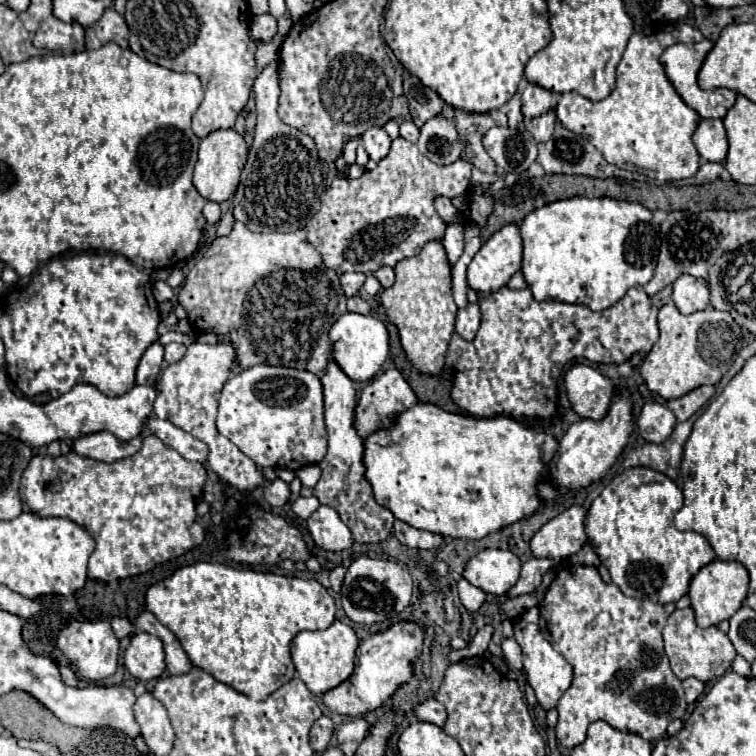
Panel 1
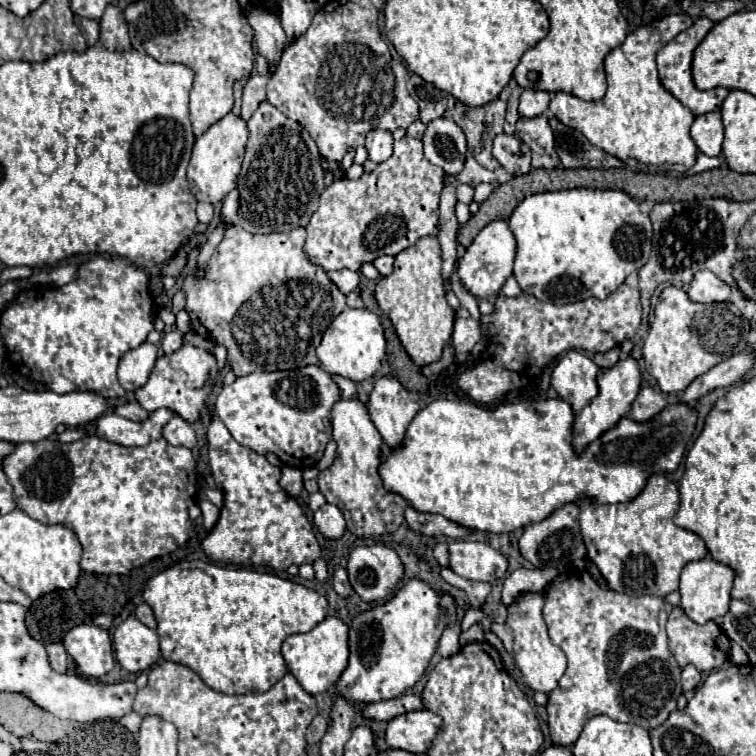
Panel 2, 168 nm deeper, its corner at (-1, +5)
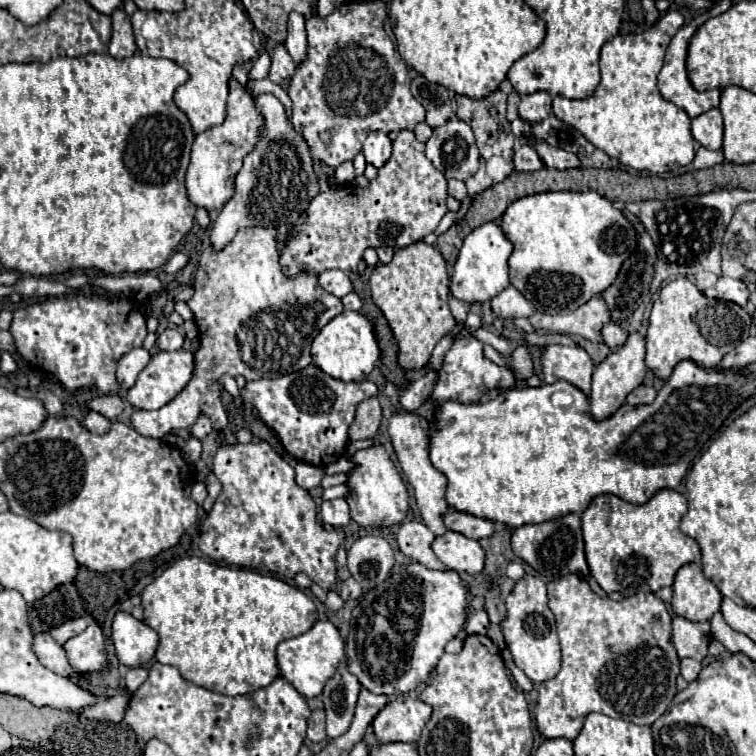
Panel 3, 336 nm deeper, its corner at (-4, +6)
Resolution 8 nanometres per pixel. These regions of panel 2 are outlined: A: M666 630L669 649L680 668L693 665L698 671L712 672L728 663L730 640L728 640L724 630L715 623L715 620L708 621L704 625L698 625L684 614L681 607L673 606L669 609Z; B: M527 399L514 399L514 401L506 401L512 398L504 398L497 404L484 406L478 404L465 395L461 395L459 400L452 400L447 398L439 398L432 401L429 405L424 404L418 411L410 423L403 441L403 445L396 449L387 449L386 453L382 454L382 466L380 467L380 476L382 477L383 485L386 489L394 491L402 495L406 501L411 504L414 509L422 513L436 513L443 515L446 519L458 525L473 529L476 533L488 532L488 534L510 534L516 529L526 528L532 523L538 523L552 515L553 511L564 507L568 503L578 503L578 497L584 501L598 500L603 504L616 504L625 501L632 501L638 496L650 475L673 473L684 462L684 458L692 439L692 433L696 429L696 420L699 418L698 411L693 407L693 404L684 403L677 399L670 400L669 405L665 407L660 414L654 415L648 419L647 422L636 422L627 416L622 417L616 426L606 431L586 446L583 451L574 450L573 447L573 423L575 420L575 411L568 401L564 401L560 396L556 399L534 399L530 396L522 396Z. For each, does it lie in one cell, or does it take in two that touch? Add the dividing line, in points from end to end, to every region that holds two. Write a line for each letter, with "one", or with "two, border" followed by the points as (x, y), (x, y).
A: one
B: one

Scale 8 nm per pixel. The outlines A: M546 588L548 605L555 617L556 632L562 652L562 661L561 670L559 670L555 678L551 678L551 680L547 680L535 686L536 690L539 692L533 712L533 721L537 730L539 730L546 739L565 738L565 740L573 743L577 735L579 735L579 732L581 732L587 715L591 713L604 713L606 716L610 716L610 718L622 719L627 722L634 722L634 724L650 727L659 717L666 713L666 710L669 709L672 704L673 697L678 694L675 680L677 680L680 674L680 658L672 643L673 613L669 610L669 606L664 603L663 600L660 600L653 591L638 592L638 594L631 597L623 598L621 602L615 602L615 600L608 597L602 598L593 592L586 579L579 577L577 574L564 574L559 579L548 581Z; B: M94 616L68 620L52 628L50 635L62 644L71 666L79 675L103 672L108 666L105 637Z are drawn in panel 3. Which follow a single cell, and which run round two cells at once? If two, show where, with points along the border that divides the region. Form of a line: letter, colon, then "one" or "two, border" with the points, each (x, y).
A: one
B: two, border (96, 622), (90, 623), (62, 644)

